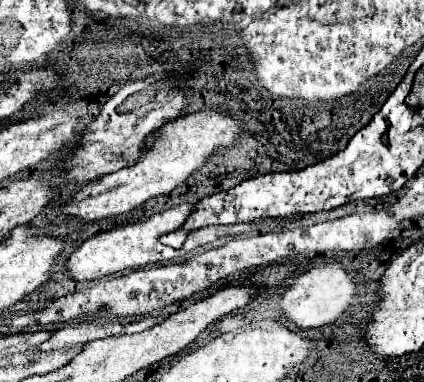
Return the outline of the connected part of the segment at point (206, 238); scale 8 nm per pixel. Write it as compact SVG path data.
M202 227L202 229L196 229L196 231L190 231L180 253L188 253L188 251L194 251L202 245L208 245L208 243L214 243L216 239L220 237L214 237L214 227Z

